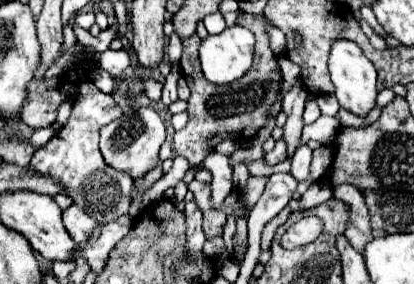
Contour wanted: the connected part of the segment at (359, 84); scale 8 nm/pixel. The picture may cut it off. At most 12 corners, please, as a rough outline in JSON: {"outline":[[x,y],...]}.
{"outline":[[336,39],[328,69],[340,107],[366,115],[376,69],[358,43]]}

